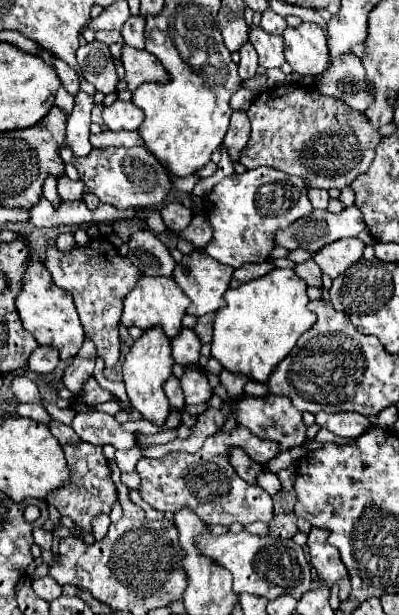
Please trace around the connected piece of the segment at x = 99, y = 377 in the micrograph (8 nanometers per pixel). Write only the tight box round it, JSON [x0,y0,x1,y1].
[93,357,132,411]

